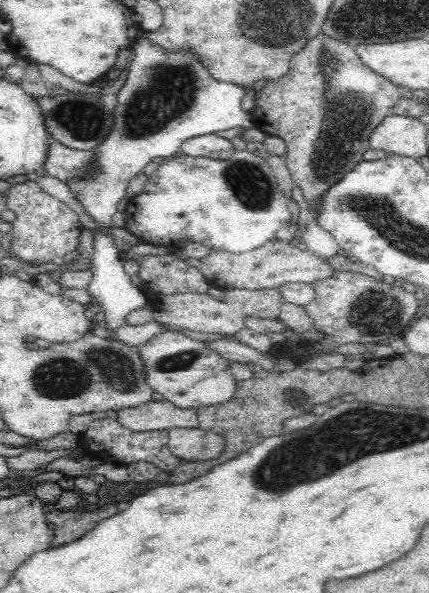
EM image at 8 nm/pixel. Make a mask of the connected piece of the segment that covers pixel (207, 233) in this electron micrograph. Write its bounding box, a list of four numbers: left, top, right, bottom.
[123,151,292,253]

